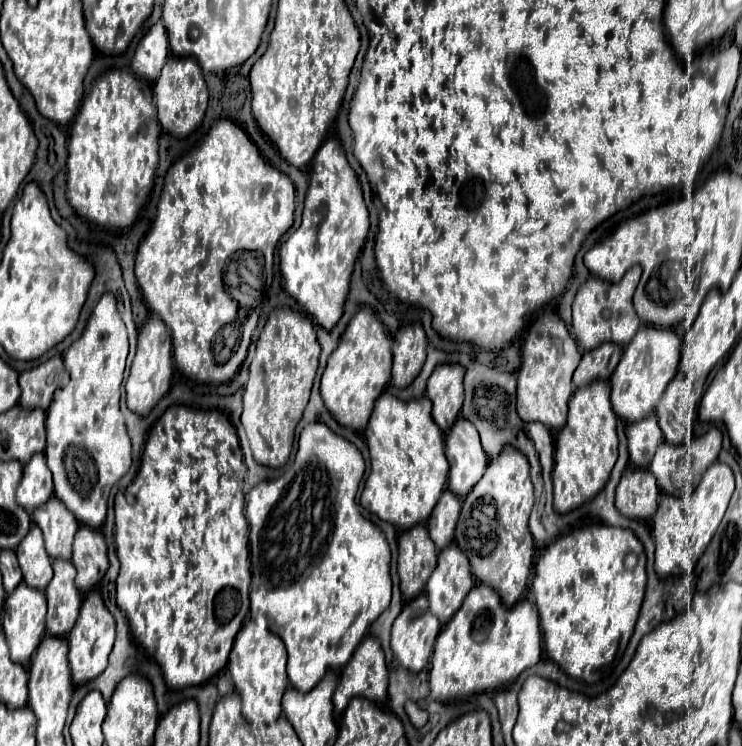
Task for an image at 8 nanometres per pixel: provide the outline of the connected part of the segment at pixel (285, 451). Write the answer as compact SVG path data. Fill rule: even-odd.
M277 307L271 311L257 341L257 351L249 367L249 381L243 387L241 423L257 463L267 467L281 467L287 463L293 449L295 427L309 401L319 353L321 345L309 315L293 311L291 307Z

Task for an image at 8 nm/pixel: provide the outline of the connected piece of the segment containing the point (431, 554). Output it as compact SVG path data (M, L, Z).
M415 525L399 535L399 579L405 601L421 595L437 563L437 547L429 541L425 525Z

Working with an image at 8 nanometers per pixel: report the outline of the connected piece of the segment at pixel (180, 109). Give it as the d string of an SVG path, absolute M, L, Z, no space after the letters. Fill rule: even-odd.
M171 55L169 61L165 61L163 65L161 75L153 83L153 95L155 95L157 113L159 113L159 123L163 125L165 131L169 131L173 137L179 137L179 139L193 133L201 125L209 103L207 83L203 79L201 67L197 65L197 59Z

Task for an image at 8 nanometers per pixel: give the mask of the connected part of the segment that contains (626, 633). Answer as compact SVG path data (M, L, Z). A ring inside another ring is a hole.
M591 523L587 527L573 529L571 533L561 535L557 541L553 541L543 549L539 561L535 563L531 589L541 619L545 653L567 675L589 681L593 671L613 663L623 655L629 637L633 635L645 595L645 585L647 585L645 565L647 565L645 551L641 547L641 541L637 541L637 535L631 529L621 529L607 523ZM629 553L639 555L639 567L635 567L633 571L627 571L623 567L623 559Z

